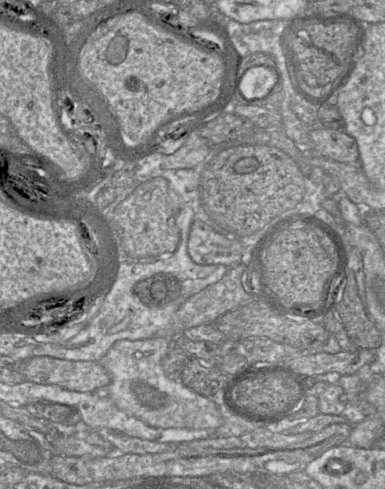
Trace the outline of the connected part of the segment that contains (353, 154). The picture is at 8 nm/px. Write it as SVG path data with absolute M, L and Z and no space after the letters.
M318 125L311 127L310 139L314 151L334 161L358 164L359 152L355 139L344 130Z

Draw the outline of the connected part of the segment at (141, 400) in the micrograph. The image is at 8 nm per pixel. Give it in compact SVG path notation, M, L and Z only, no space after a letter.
M161 336L116 341L99 362L110 376L110 383L103 393L120 410L152 427L215 431L223 424L223 416L217 403L192 391L181 381L170 378L161 366L161 360L172 343L174 341Z

